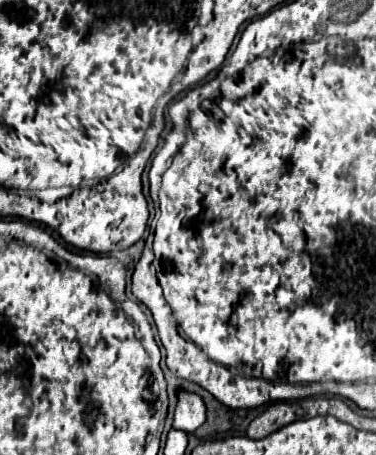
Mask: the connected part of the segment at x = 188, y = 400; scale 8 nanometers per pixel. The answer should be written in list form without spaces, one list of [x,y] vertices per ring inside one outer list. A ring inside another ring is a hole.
[[[181,391],[175,407],[173,427],[185,433],[193,433],[205,421],[205,403],[199,395],[191,391]]]

